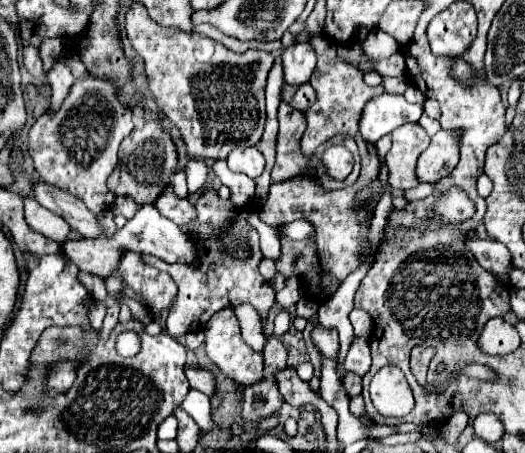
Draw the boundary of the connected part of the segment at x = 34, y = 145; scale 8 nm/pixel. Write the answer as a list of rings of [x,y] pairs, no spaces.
[[[87,71],[85,79],[77,79],[73,87],[69,89],[65,101],[55,113],[45,111],[29,129],[29,155],[33,159],[35,171],[43,181],[49,181],[51,185],[57,185],[61,189],[69,189],[77,199],[81,199],[87,209],[93,213],[101,213],[111,207],[113,203],[113,193],[107,189],[105,181],[113,167],[117,165],[117,151],[119,145],[125,137],[129,137],[133,131],[133,121],[131,121],[131,109],[125,107],[119,99],[119,87],[105,77],[95,77],[93,73]]]

